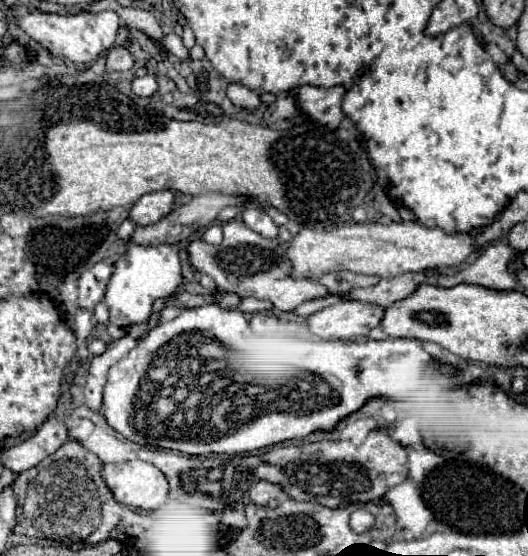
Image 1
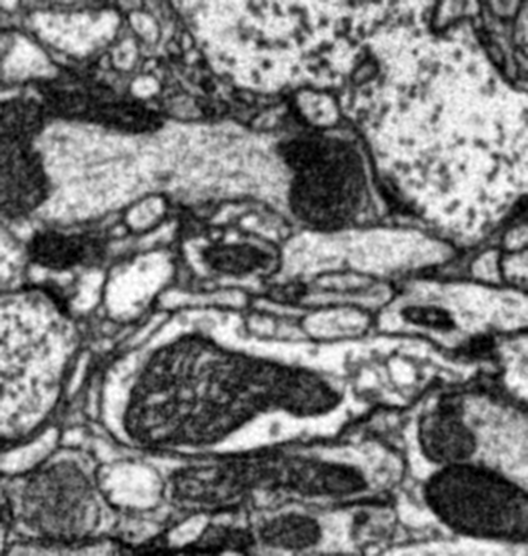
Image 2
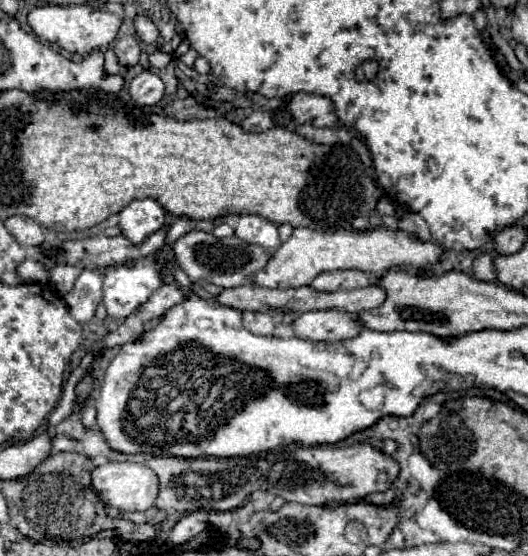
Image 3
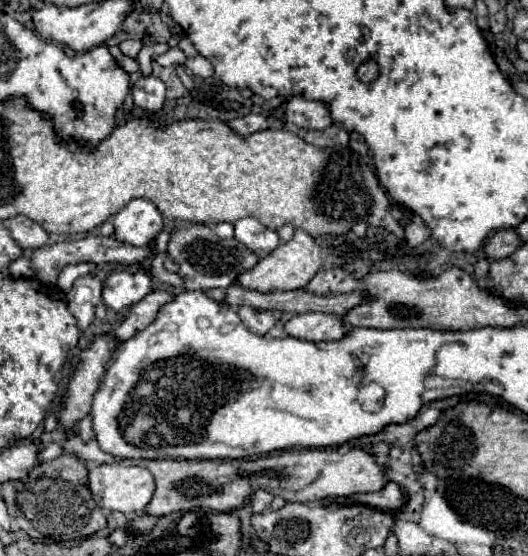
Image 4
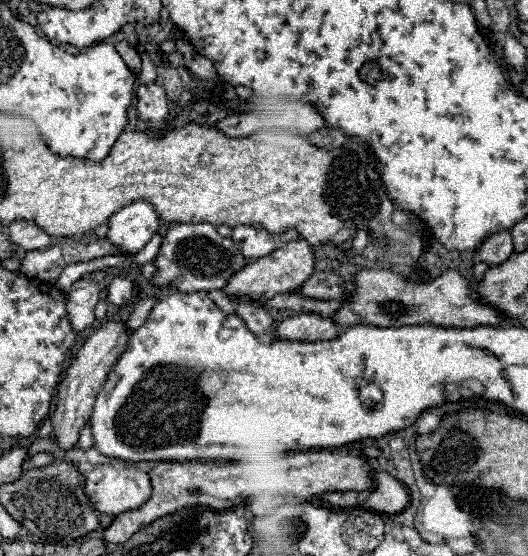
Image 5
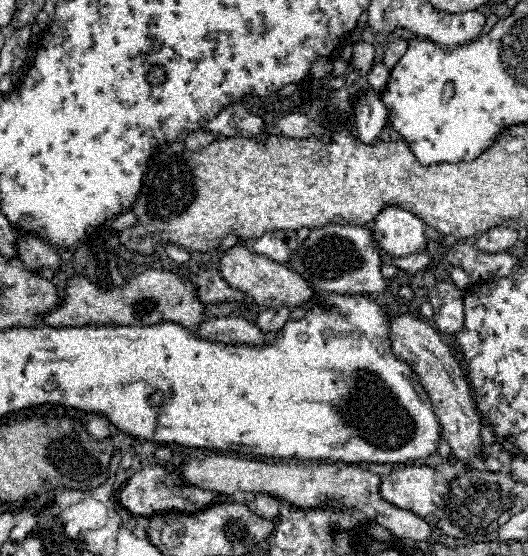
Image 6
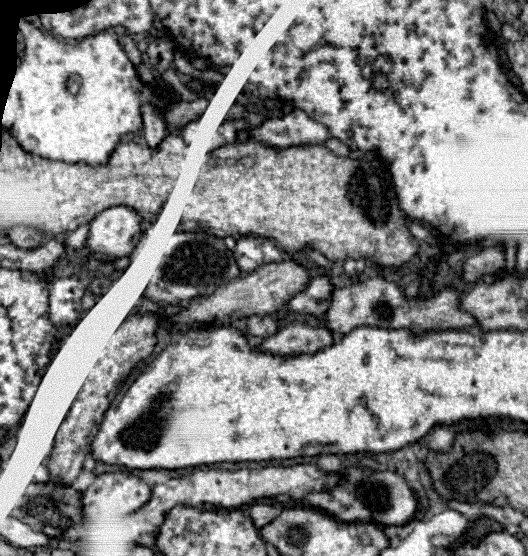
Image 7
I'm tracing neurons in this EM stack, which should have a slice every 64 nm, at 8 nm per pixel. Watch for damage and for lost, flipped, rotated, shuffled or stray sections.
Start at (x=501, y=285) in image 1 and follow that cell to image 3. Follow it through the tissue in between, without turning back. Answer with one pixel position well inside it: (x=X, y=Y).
(x=483, y=267)

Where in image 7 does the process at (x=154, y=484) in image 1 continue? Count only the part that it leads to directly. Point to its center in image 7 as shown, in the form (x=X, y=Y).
(x=111, y=497)

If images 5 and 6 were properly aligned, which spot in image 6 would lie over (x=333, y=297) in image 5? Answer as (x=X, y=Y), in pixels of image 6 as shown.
(x=194, y=297)

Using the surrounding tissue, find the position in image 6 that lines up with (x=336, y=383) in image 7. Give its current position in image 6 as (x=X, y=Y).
(x=200, y=377)

